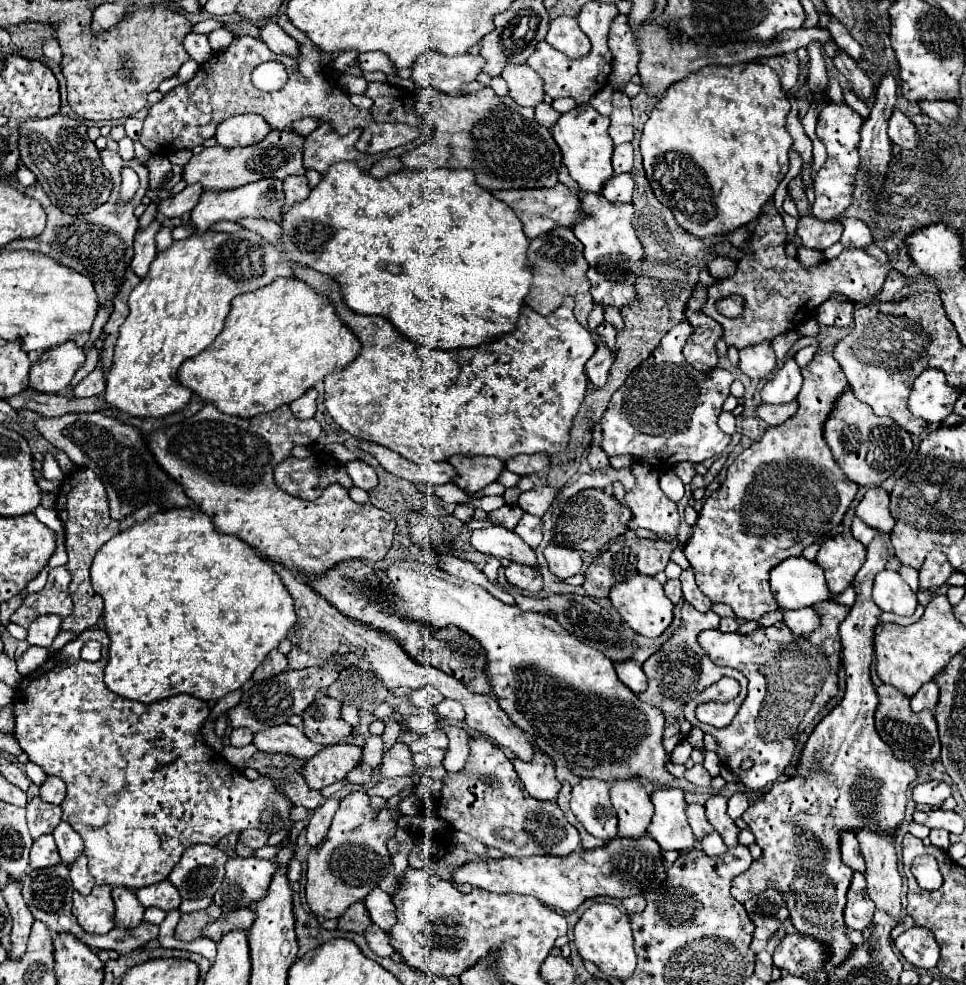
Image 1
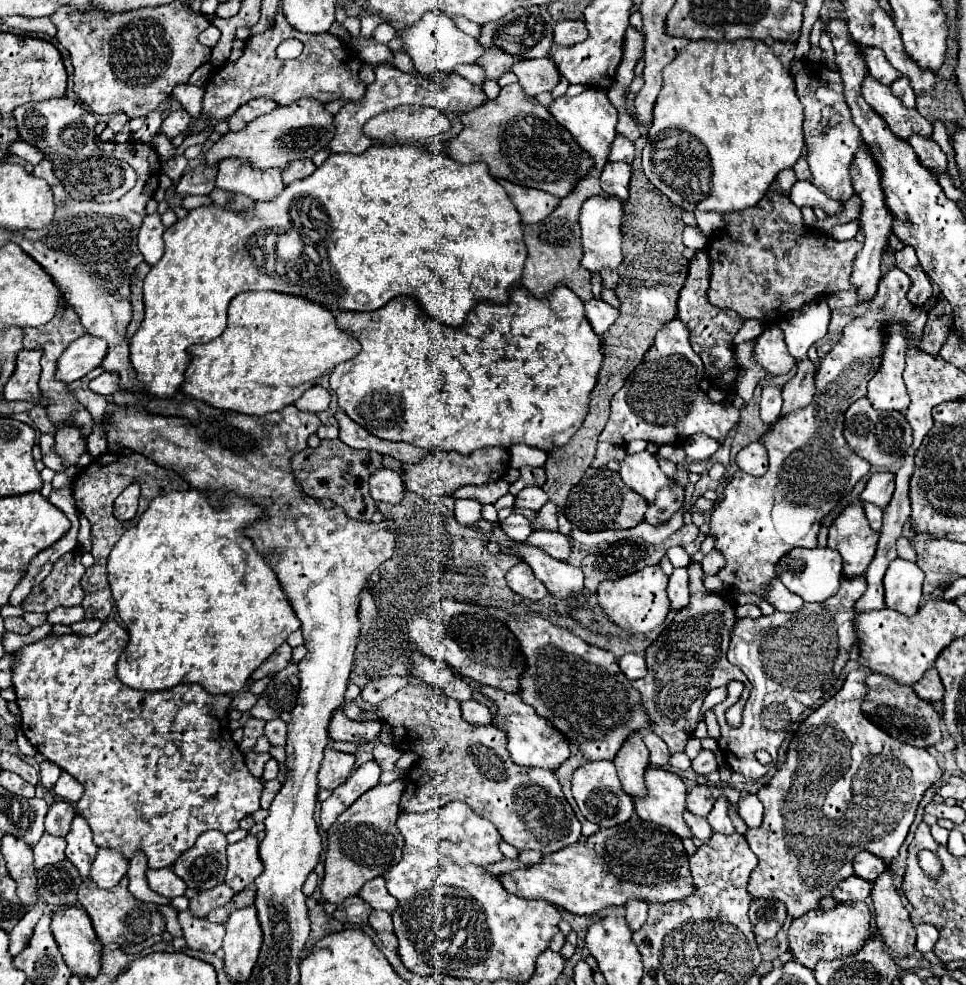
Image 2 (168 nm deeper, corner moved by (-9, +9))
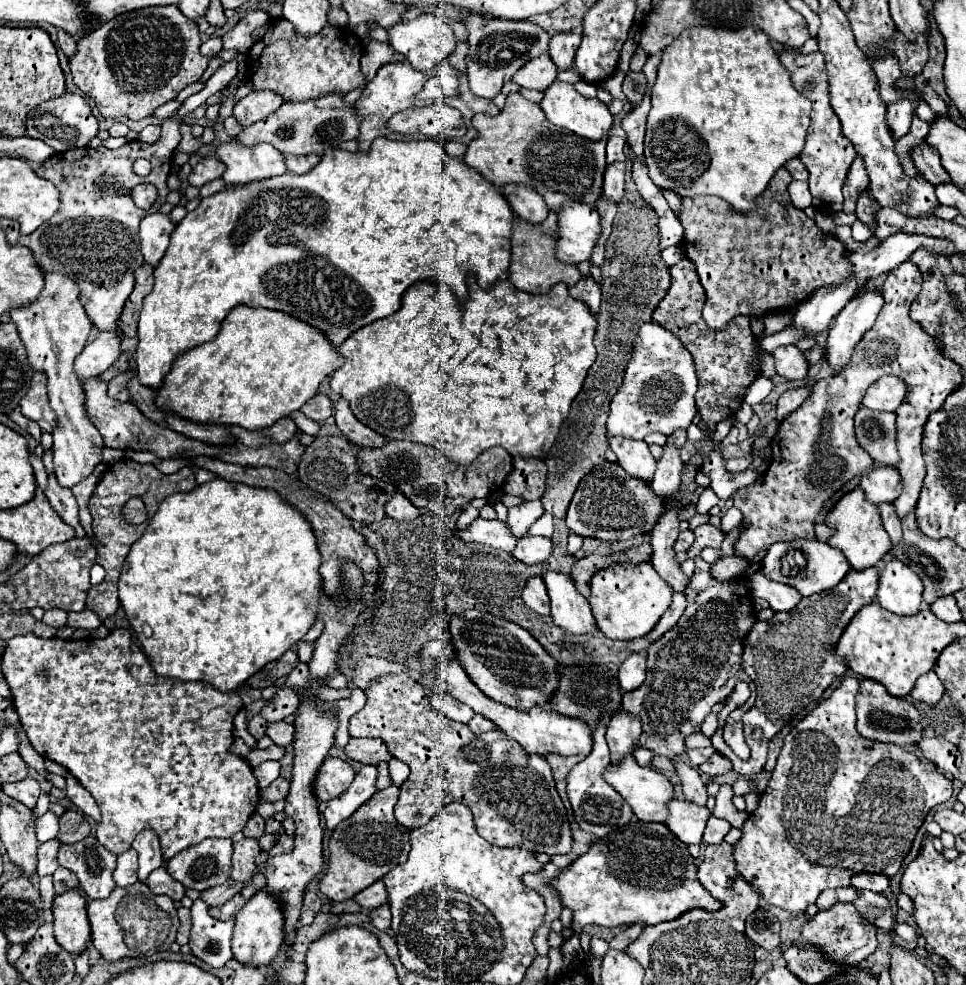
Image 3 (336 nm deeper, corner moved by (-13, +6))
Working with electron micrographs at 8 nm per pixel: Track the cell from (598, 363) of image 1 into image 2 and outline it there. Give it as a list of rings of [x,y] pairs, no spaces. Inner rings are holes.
[[[592,300],[592,302],[586,302],[586,316],[592,324],[592,328],[604,336],[606,330],[610,328],[610,324],[614,324],[614,320],[618,318],[618,310],[614,310],[612,306],[608,306],[604,300]]]

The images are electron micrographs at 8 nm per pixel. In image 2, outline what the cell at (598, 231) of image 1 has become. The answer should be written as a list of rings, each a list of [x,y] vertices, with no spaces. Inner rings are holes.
[[[592,196],[584,200],[580,210],[580,228],[582,228],[582,266],[590,272],[600,272],[604,268],[618,270],[622,266],[622,222],[624,222],[624,204],[618,196]]]

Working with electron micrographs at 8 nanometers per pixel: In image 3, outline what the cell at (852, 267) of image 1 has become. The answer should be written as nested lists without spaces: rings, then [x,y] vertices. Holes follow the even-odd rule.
[[[784,167],[778,169],[776,175],[770,179],[766,191],[756,199],[756,205],[754,205],[748,213],[738,213],[738,211],[734,211],[726,201],[722,201],[722,199],[718,199],[718,197],[712,197],[712,195],[708,195],[708,197],[706,197],[706,195],[704,195],[704,197],[702,197],[702,195],[698,195],[698,197],[680,197],[682,207],[680,207],[678,213],[680,213],[680,223],[682,223],[682,227],[684,227],[684,239],[682,239],[680,247],[684,249],[684,257],[688,257],[688,259],[694,263],[696,273],[698,273],[698,277],[700,277],[700,281],[702,281],[702,287],[706,289],[706,305],[704,305],[704,309],[702,309],[702,319],[706,321],[706,325],[708,325],[710,329],[722,331],[722,329],[726,329],[726,325],[728,325],[734,317],[738,317],[738,315],[762,317],[762,315],[772,313],[772,311],[794,309],[794,307],[800,305],[806,297],[810,297],[810,293],[814,293],[816,289],[820,289],[820,287],[824,287],[824,285],[838,285],[838,281],[846,281],[846,277],[850,277],[850,261],[846,261],[844,243],[838,241],[834,235],[824,233],[822,229],[818,229],[816,223],[814,223],[804,211],[800,211],[800,209],[796,209],[796,207],[792,205],[790,195],[788,195],[788,191],[786,191],[790,181],[792,181],[790,173],[788,173]]]

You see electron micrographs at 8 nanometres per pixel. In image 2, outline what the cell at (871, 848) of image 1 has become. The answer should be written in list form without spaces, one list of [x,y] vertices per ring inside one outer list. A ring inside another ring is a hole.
[[[886,866],[886,870],[874,880],[870,896],[874,902],[878,930],[892,954],[898,956],[914,952],[916,928],[910,920],[910,912],[902,904],[900,892],[894,886],[890,866]]]

